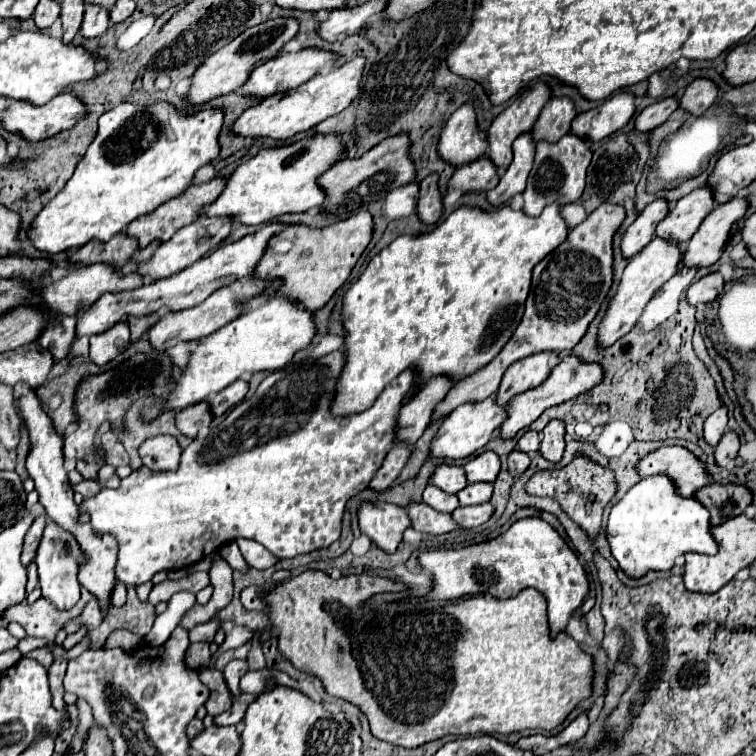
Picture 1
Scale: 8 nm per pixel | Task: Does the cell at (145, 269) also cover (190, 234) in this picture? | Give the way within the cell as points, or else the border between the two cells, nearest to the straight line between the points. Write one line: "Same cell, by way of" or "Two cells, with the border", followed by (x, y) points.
Same cell, by way of (185, 247)

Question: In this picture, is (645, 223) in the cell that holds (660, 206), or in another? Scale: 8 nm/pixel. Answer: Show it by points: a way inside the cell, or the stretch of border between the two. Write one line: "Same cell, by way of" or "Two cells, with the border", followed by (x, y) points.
Same cell, by way of (652, 214)

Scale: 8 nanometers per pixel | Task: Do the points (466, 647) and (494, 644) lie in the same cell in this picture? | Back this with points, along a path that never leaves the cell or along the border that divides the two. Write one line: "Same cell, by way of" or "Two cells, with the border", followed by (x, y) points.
Same cell, by way of (480, 640)

